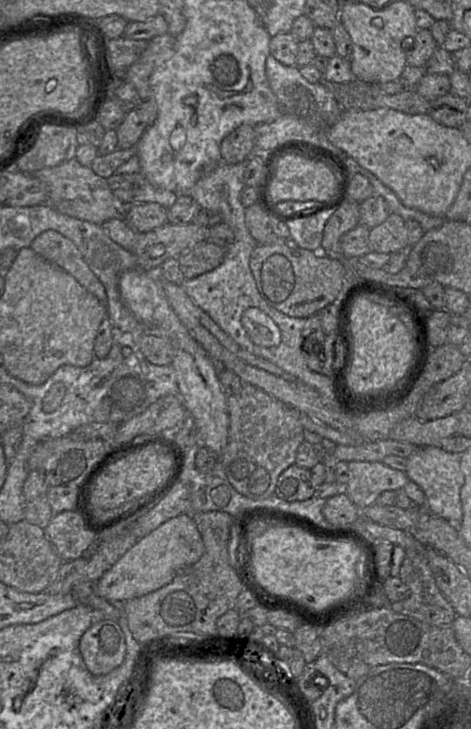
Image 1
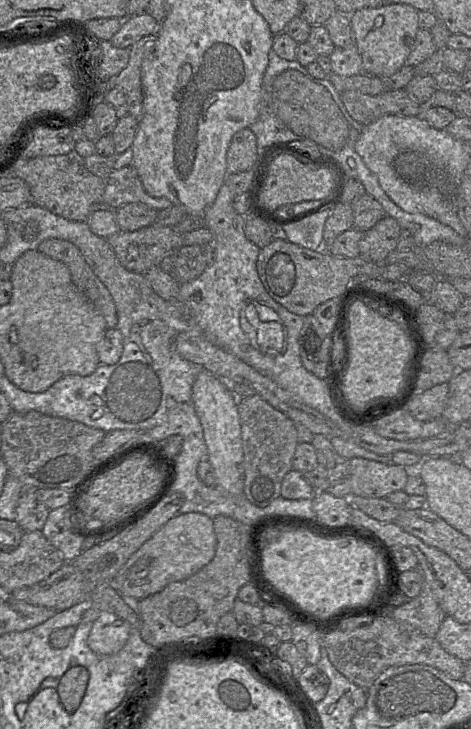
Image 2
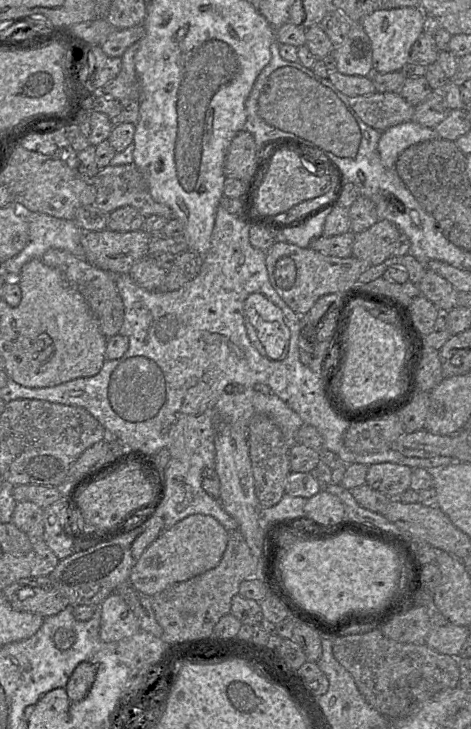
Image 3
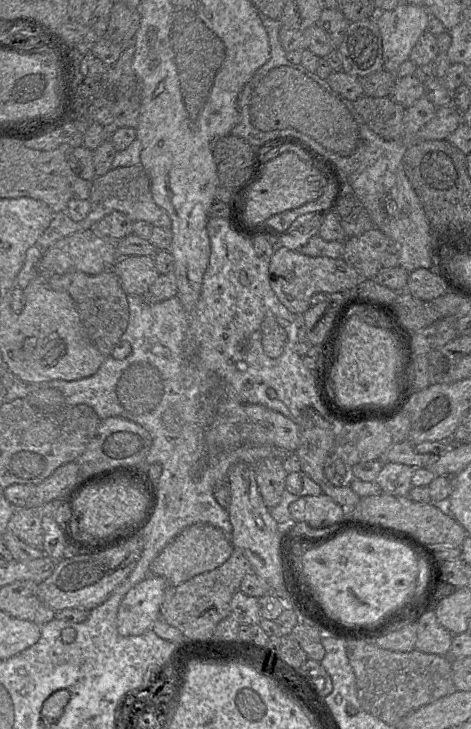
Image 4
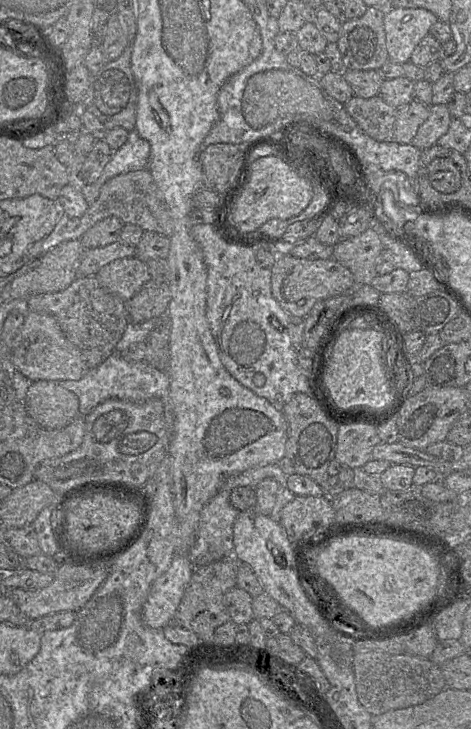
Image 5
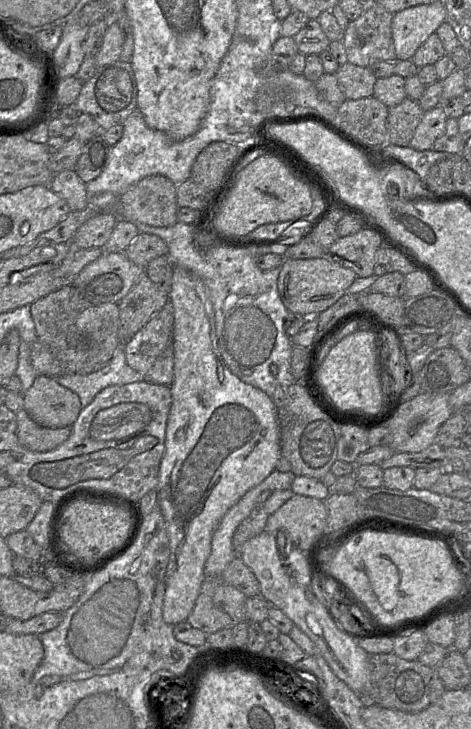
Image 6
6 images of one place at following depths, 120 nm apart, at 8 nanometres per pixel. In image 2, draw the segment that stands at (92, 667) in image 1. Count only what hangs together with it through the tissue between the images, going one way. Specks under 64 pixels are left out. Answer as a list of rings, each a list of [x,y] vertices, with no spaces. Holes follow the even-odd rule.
[[[100,611],[93,622],[87,644],[99,656],[109,656],[118,653],[126,644],[131,631],[131,625],[107,611]]]

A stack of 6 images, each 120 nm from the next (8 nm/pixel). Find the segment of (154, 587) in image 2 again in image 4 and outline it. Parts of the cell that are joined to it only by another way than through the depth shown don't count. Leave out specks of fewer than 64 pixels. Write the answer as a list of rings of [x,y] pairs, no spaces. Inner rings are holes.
[[[196,523],[185,528],[156,557],[149,575],[164,578],[169,586],[178,586],[193,577],[212,571],[229,559],[234,547],[230,537],[221,529],[206,523]]]

